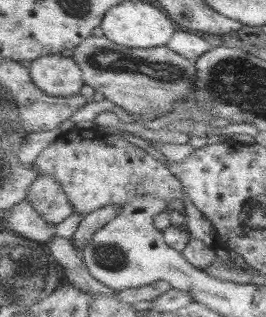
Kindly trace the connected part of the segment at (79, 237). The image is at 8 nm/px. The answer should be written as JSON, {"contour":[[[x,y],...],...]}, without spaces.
{"contour":[[[109,204],[84,216],[78,230],[73,235],[73,242],[78,247],[83,258],[86,247],[95,239],[95,234],[115,218],[118,218],[118,215],[122,214],[124,207],[125,205],[121,204]]]}

